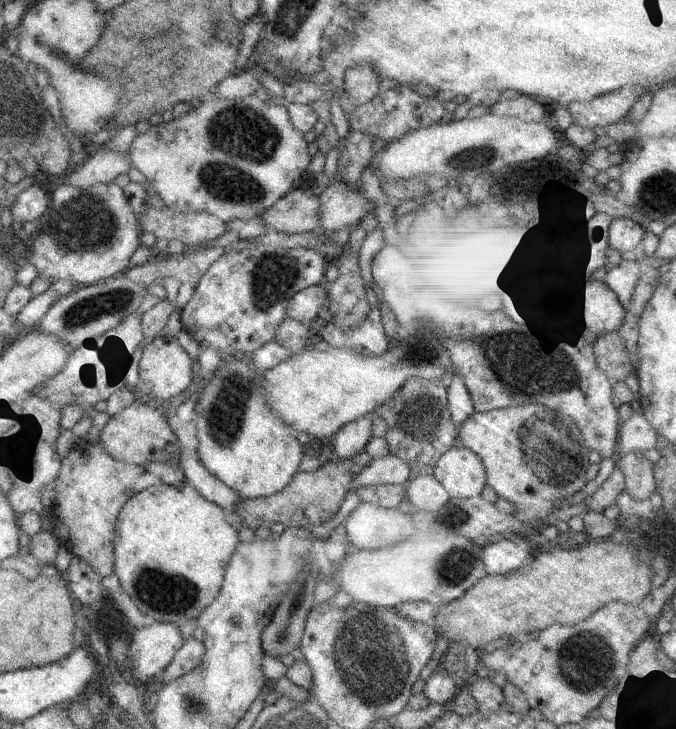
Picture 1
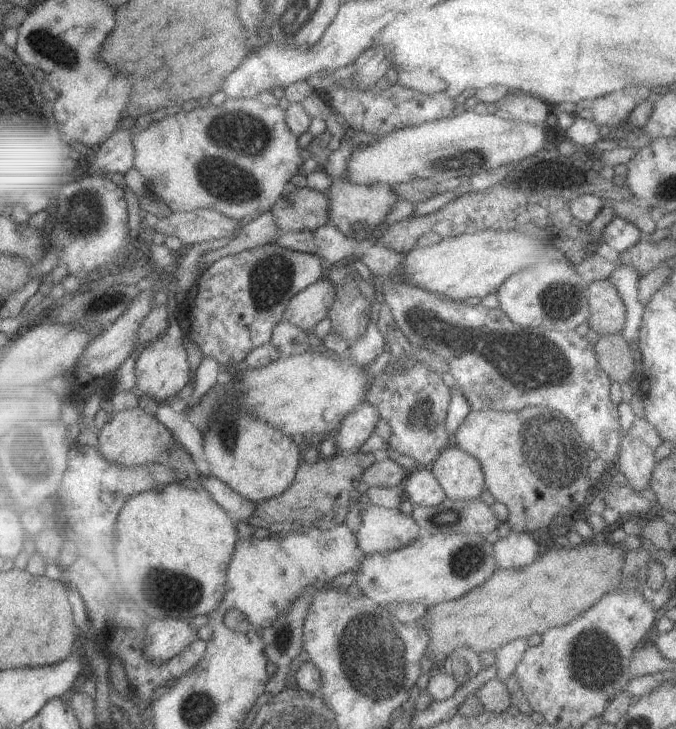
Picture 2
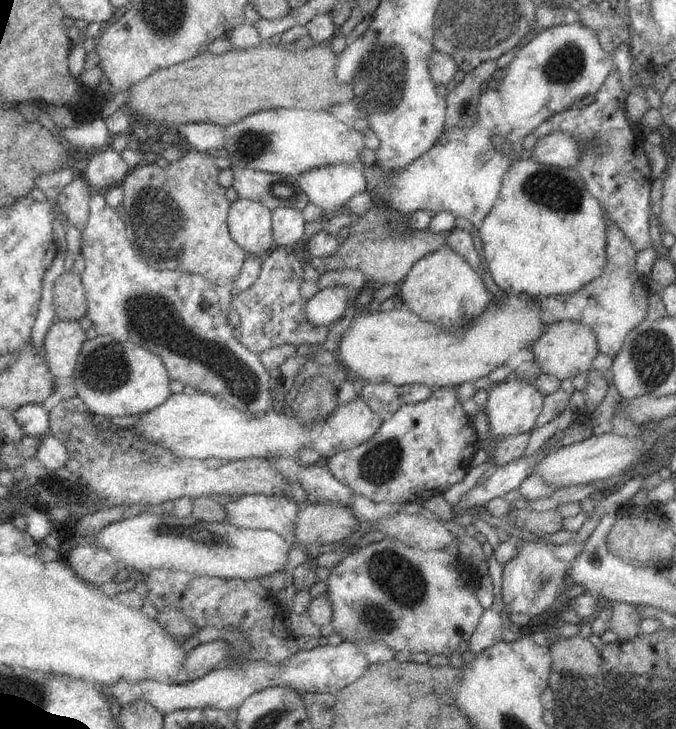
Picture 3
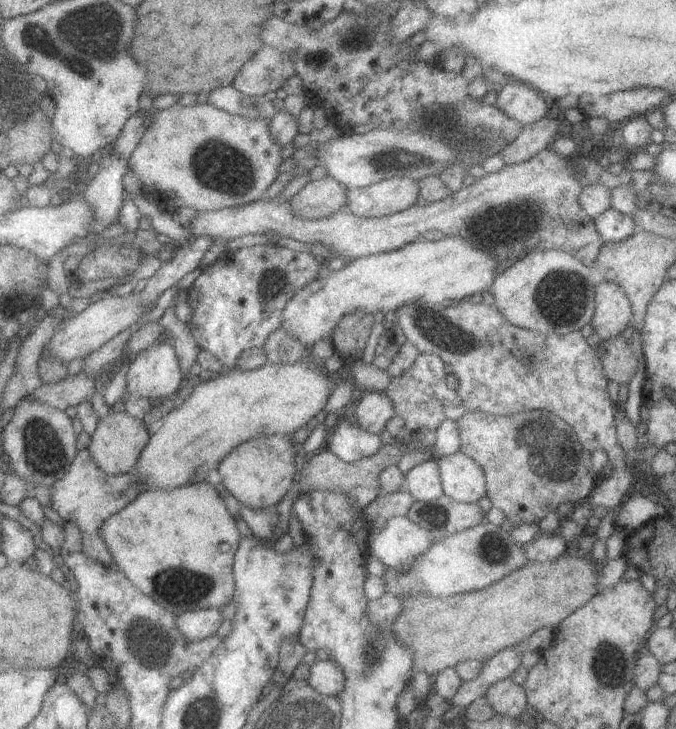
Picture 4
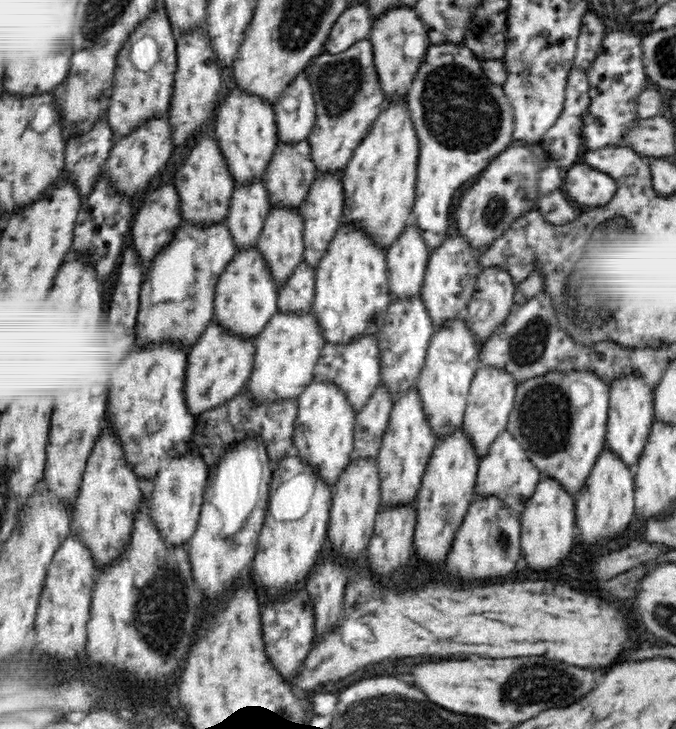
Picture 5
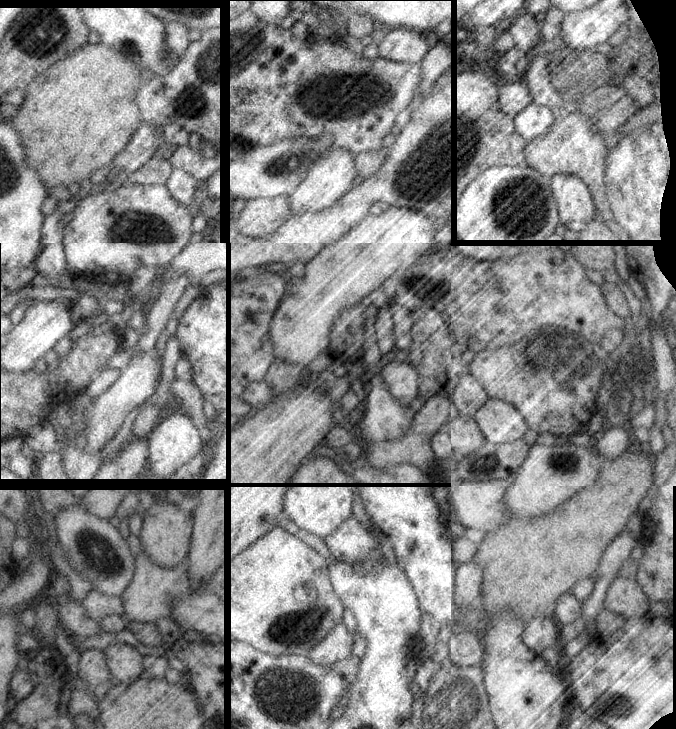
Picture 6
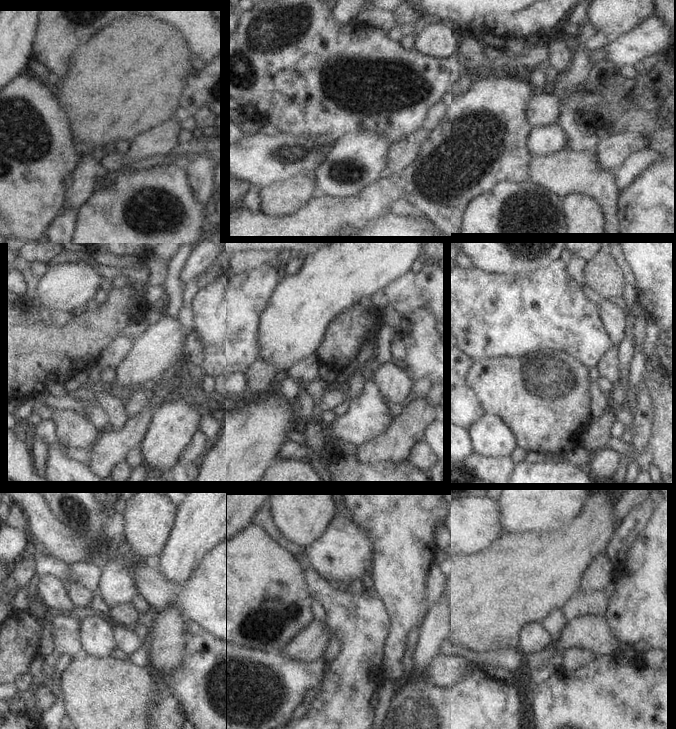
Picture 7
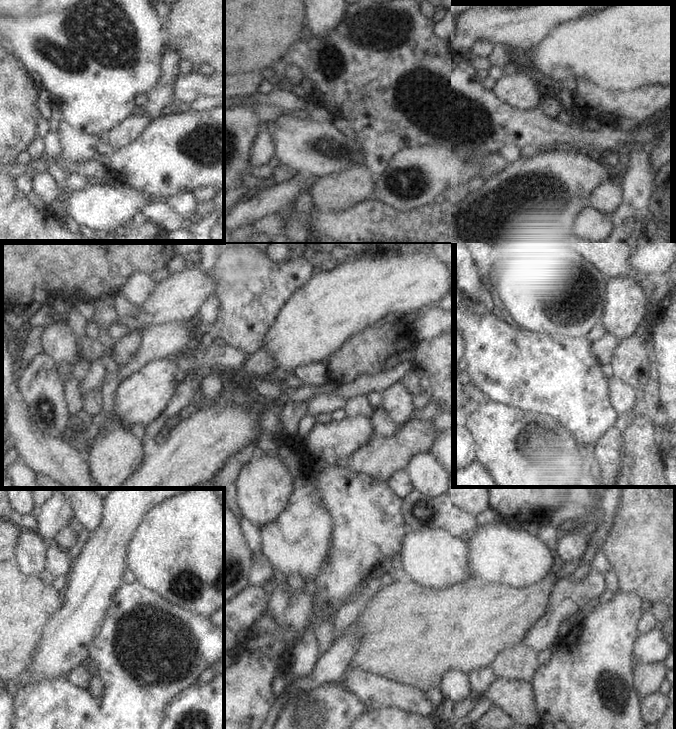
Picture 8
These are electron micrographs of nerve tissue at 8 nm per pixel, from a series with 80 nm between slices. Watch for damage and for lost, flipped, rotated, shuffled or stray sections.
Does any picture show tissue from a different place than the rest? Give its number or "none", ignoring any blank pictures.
5

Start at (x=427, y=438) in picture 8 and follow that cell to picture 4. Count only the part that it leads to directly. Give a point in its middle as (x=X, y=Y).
(x=361, y=480)

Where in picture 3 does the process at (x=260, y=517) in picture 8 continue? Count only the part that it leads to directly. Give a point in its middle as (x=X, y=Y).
(x=441, y=288)

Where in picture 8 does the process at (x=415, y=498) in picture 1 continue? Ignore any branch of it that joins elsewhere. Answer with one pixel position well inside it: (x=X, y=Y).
(x=427, y=478)

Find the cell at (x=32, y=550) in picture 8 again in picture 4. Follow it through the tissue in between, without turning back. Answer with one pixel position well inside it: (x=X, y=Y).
(x=18, y=546)

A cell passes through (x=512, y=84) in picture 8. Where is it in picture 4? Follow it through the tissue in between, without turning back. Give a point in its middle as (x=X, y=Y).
(x=518, y=101)

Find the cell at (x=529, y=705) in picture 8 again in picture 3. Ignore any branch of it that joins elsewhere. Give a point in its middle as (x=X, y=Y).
(x=271, y=1)

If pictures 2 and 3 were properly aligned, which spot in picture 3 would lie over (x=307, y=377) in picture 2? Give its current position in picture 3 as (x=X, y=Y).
(x=371, y=361)

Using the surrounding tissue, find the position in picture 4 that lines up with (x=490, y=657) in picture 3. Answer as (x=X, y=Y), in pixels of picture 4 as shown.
(x=113, y=123)

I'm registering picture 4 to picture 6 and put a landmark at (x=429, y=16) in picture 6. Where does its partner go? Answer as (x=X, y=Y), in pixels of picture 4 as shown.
(x=560, y=81)

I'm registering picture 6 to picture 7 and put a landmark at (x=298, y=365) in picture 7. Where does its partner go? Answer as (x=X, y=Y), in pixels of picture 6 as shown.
(x=312, y=370)

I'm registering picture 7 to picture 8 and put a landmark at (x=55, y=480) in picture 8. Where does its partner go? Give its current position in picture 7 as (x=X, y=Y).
(x=97, y=565)

